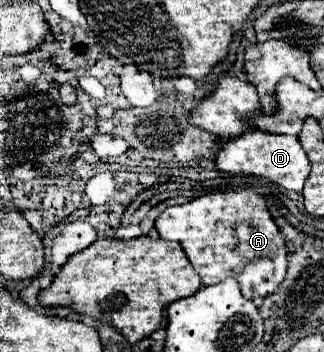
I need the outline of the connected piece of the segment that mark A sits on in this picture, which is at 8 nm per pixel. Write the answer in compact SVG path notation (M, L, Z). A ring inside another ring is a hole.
M205 194L187 204L165 208L155 220L163 240L181 244L203 286L235 278L247 300L271 296L287 270L285 238L275 226L261 194Z

